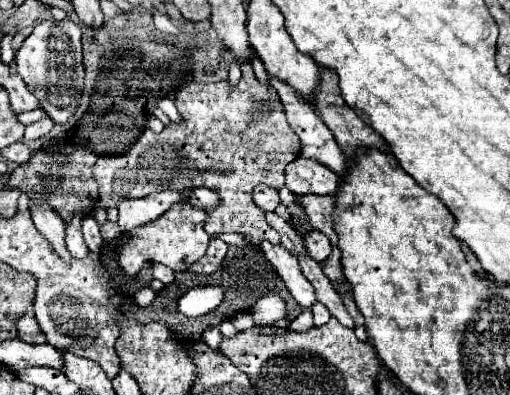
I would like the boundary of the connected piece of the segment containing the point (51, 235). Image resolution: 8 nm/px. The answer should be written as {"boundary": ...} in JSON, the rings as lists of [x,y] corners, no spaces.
{"boundary":[[[31,200],[29,202],[29,210],[35,222],[35,228],[51,242],[53,250],[63,258],[63,260],[71,260],[71,254],[65,246],[65,222],[59,218],[59,214],[55,214],[55,210],[51,208],[51,204],[47,200]]]}

